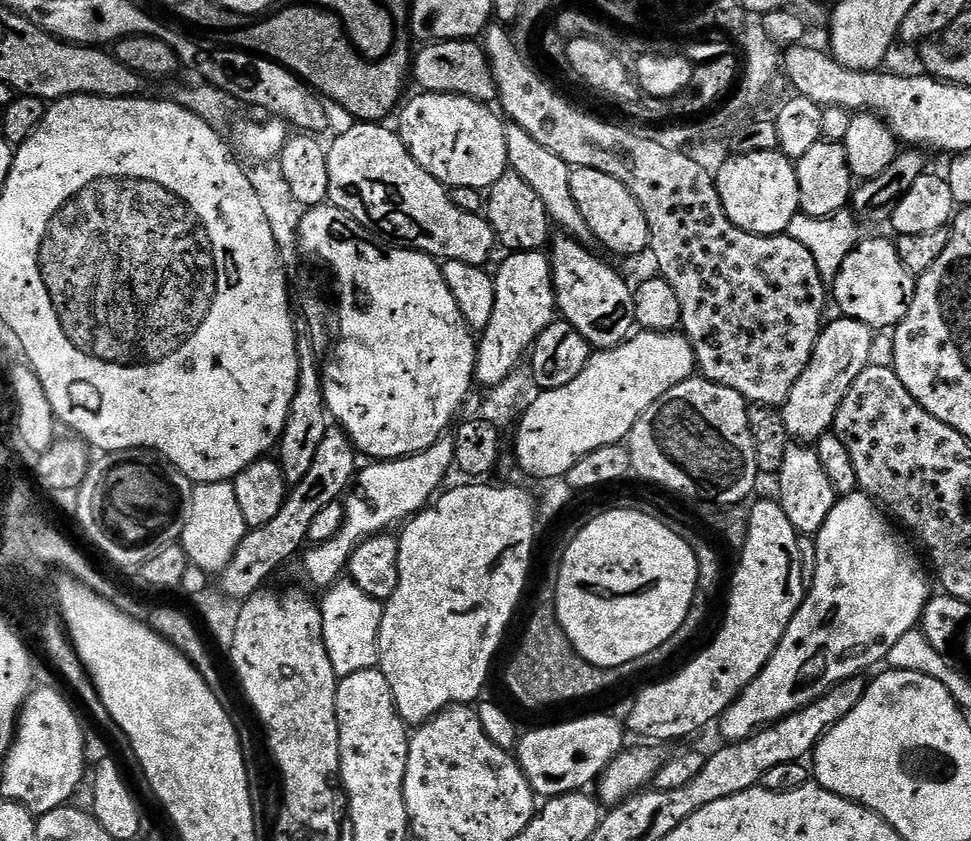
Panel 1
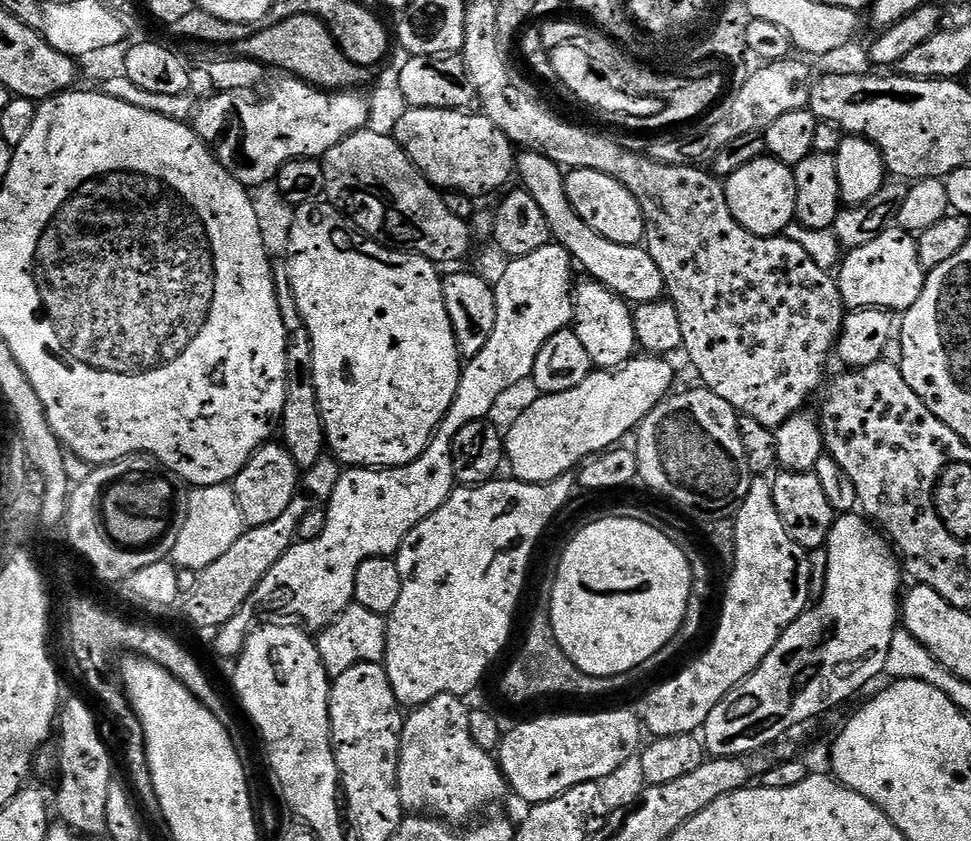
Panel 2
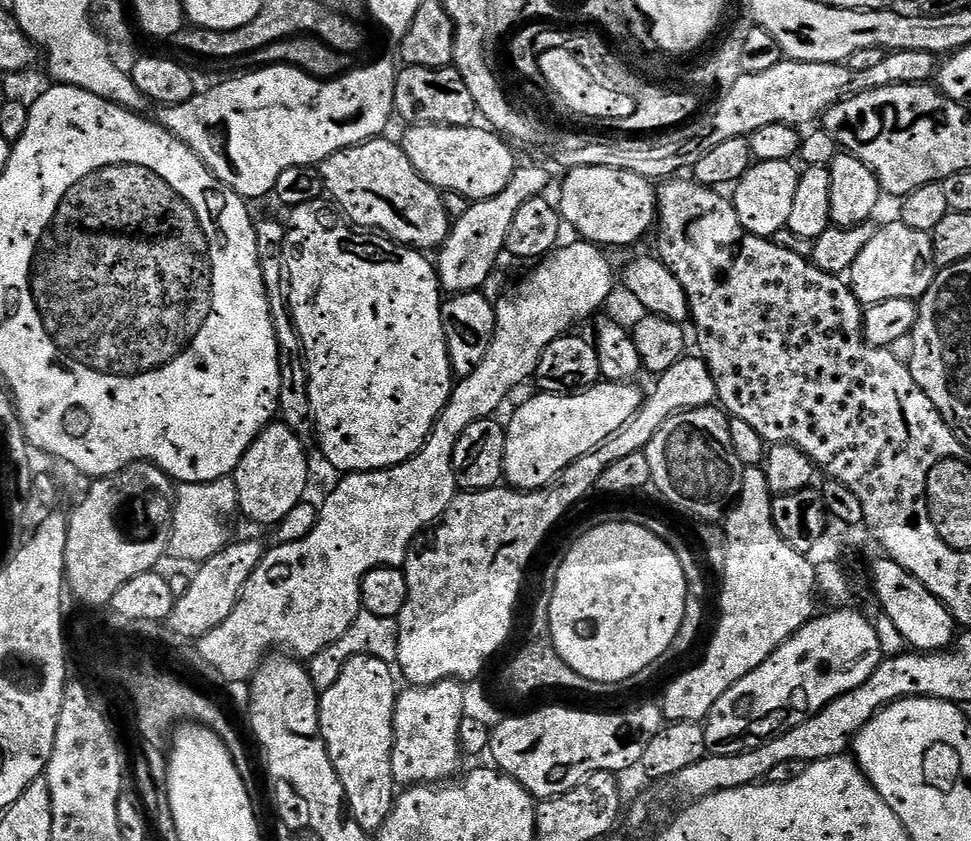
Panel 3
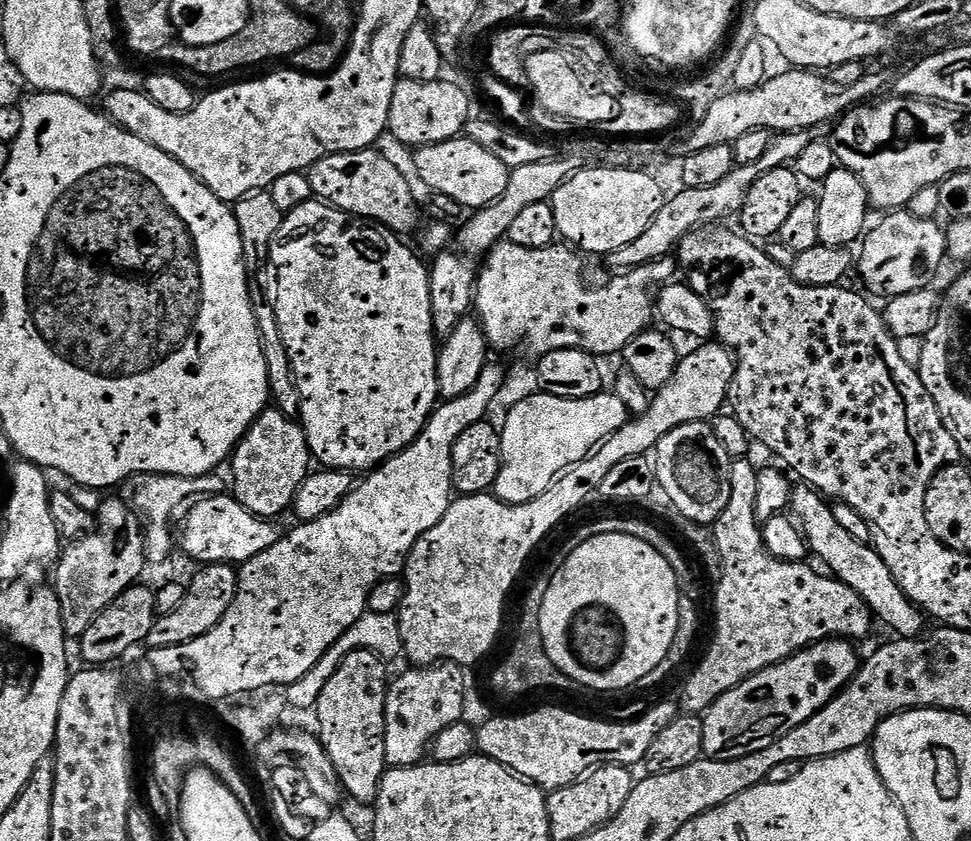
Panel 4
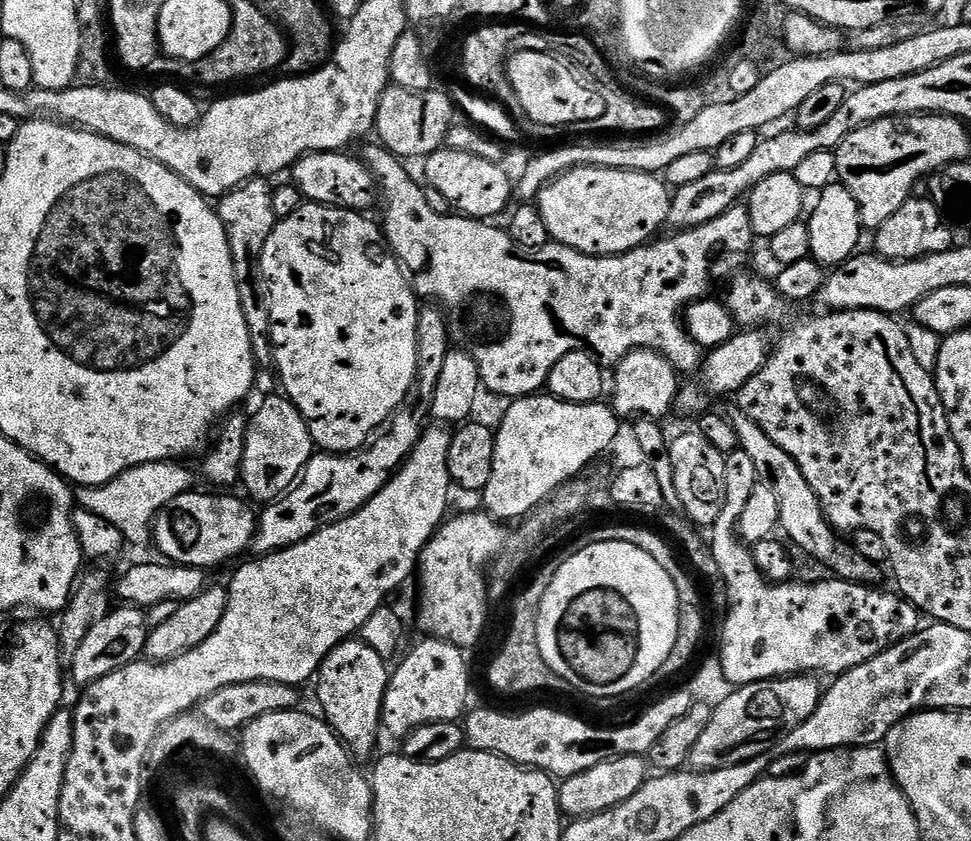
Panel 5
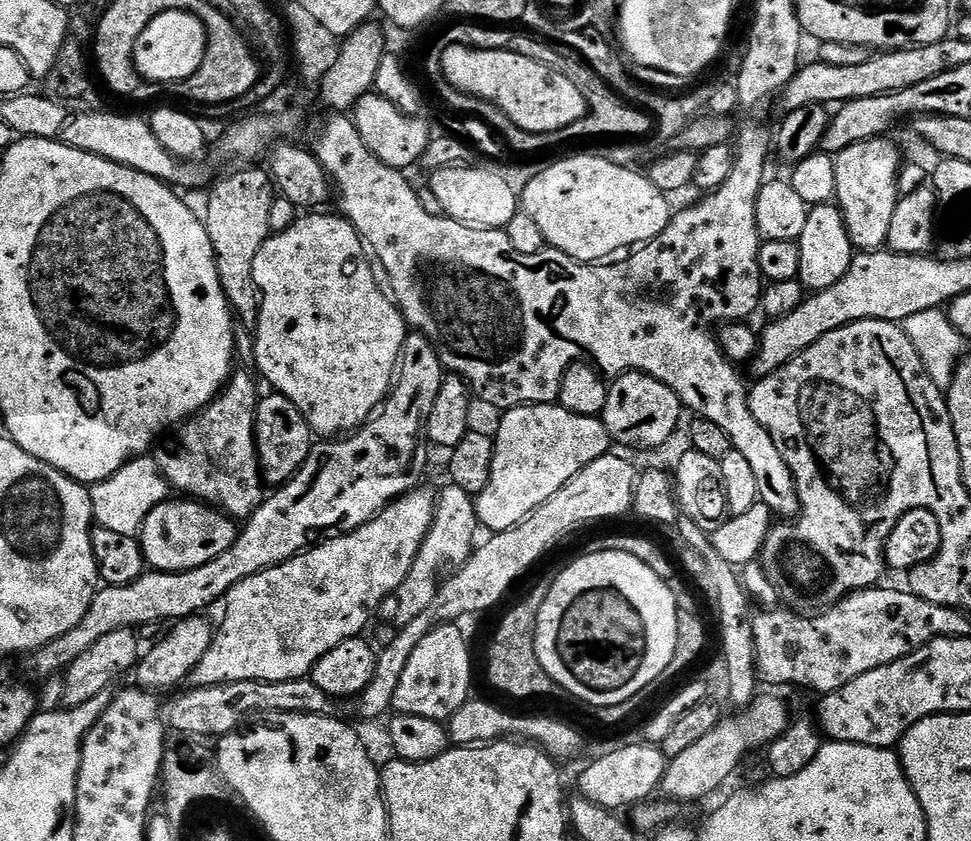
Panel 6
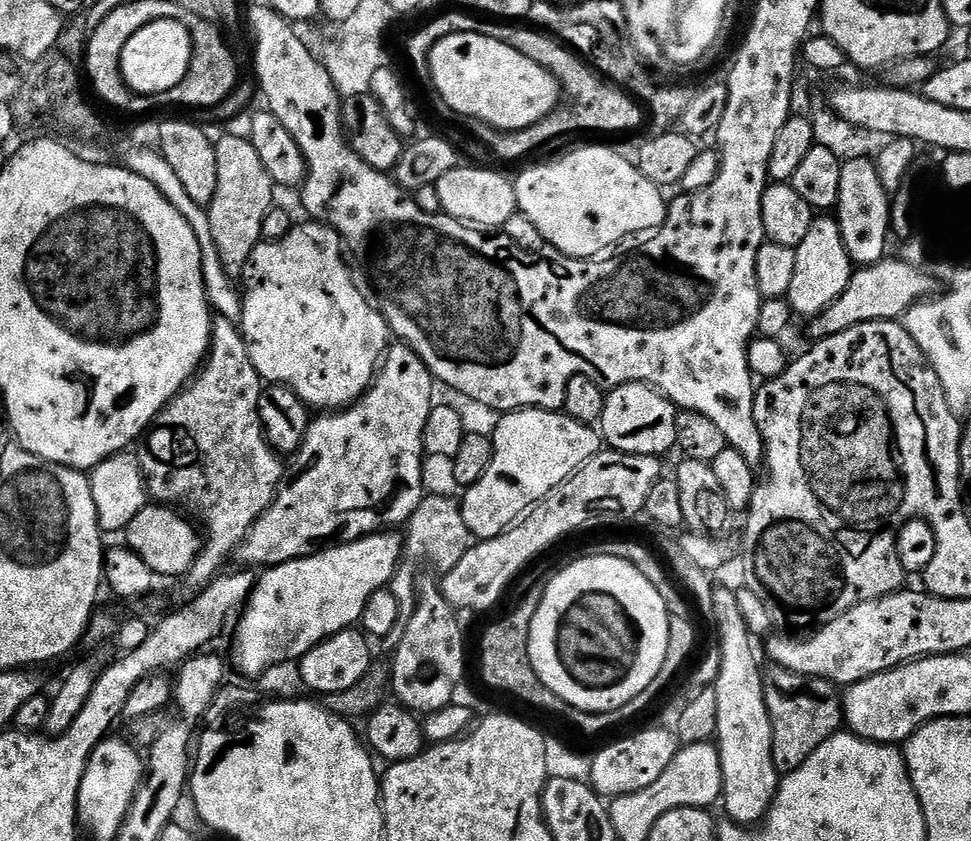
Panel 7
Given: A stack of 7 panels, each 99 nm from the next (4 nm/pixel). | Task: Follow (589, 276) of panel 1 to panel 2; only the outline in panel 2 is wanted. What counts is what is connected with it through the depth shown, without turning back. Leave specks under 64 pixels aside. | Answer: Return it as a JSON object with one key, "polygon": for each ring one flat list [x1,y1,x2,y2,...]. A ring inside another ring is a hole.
{"polygon":[[591,278,577,283,572,302,572,318,578,339,590,354,593,365,600,370,620,368,637,355,638,345,632,325,632,308,628,301,616,296,606,286]]}

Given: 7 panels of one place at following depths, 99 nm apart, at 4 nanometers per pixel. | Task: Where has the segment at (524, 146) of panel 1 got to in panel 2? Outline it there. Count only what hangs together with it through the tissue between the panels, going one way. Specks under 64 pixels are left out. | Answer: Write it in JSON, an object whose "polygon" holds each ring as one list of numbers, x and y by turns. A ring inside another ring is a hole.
{"polygon":[[521,151,518,156,518,180,528,191,530,198,538,202,546,223,550,225,550,234,555,243,561,244,568,251,573,261,585,268,591,279,598,281,606,290,628,301,629,305,635,306,654,302,665,295,664,279,662,270,658,270,658,262,650,258,647,247,640,244,619,244,610,242,610,238,602,238,598,230,586,226,574,210,570,198,566,194,565,169,546,158,541,152]]}

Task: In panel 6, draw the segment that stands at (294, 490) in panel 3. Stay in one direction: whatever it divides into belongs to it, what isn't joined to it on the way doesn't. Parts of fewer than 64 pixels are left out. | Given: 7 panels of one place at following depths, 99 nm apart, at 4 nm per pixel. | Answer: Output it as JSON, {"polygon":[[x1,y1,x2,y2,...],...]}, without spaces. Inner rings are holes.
{"polygon":[[279,394,259,398,256,405,256,453,260,456,260,475,265,485,279,486,294,479,297,470,312,453,313,443,311,426,290,398]]}

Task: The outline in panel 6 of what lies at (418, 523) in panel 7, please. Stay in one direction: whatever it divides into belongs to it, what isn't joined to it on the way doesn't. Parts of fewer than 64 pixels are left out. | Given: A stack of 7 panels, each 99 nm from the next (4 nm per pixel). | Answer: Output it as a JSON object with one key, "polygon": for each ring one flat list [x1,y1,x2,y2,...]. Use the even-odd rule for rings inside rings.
{"polygon":[[451,482,447,483,446,487,442,490,439,489,436,498,434,522,431,523,431,528,423,540,423,545,419,548,418,557,415,558,414,566,411,567,410,572,402,582,402,586,400,586,399,590,395,593,395,596,398,598,398,616,396,616,394,624,397,629,404,628,410,624,411,620,415,619,416,616,421,614,421,612,432,603,440,585,440,572,444,566,457,568,468,561,474,551,476,544,474,538,476,536,476,530,479,530,479,528,480,523,477,518,475,499,469,495,468,492]]}

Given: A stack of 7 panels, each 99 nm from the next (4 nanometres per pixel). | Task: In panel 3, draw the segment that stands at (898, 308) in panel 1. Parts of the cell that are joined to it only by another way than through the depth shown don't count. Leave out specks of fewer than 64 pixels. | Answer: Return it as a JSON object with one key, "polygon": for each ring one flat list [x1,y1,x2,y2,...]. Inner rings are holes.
{"polygon":[[895,222,885,228,877,227,874,238,866,242,866,247,862,249,862,254,858,254,852,267,850,287,864,306,890,302,890,298,919,301,936,281,937,271,931,235,922,230,911,229,904,223]]}

